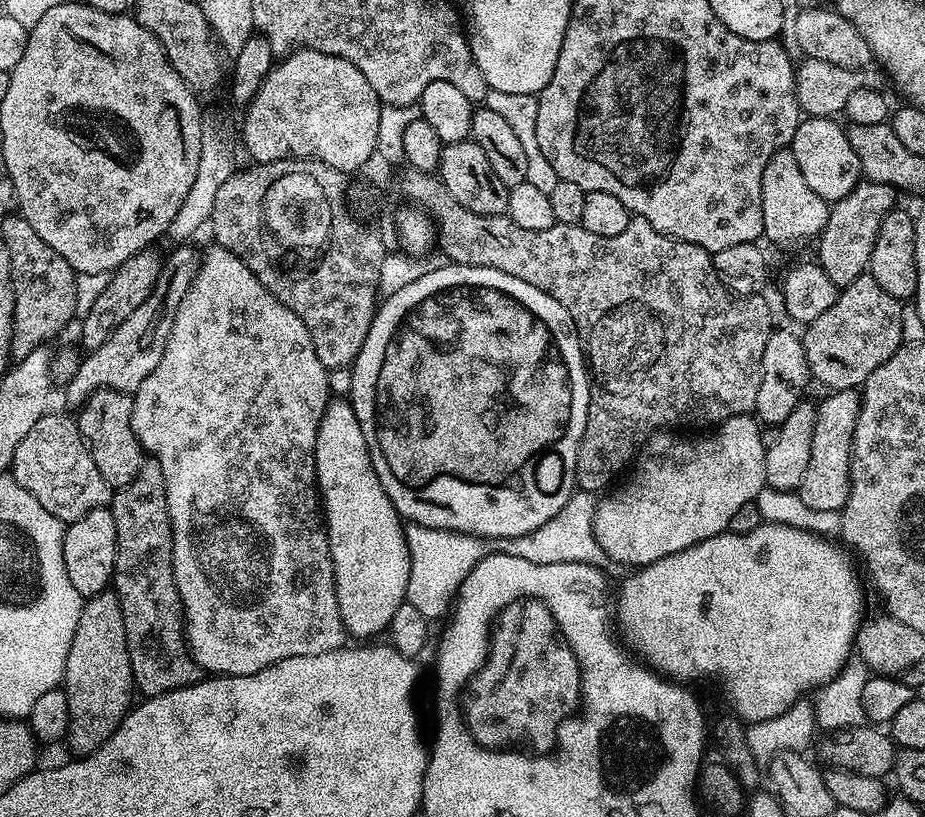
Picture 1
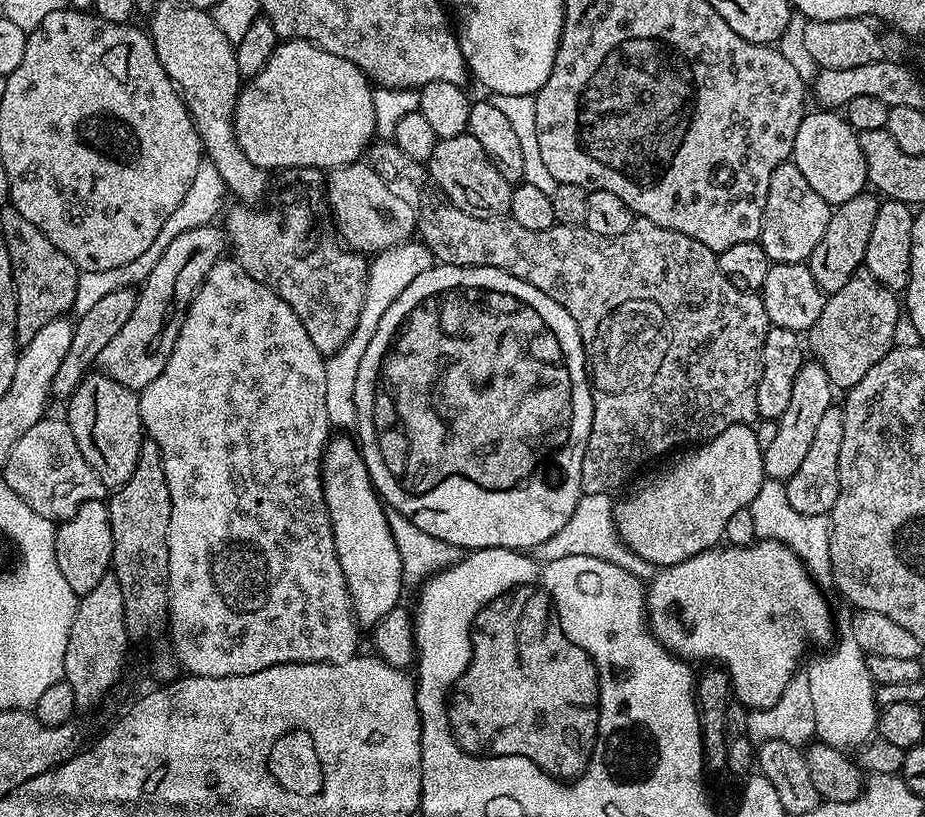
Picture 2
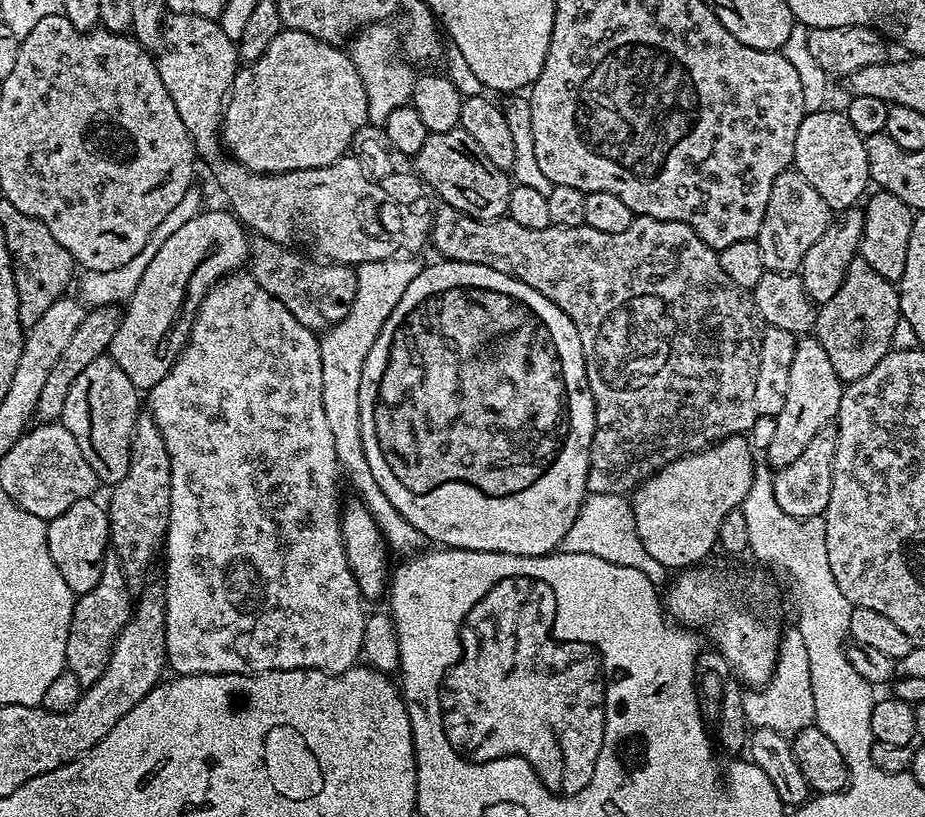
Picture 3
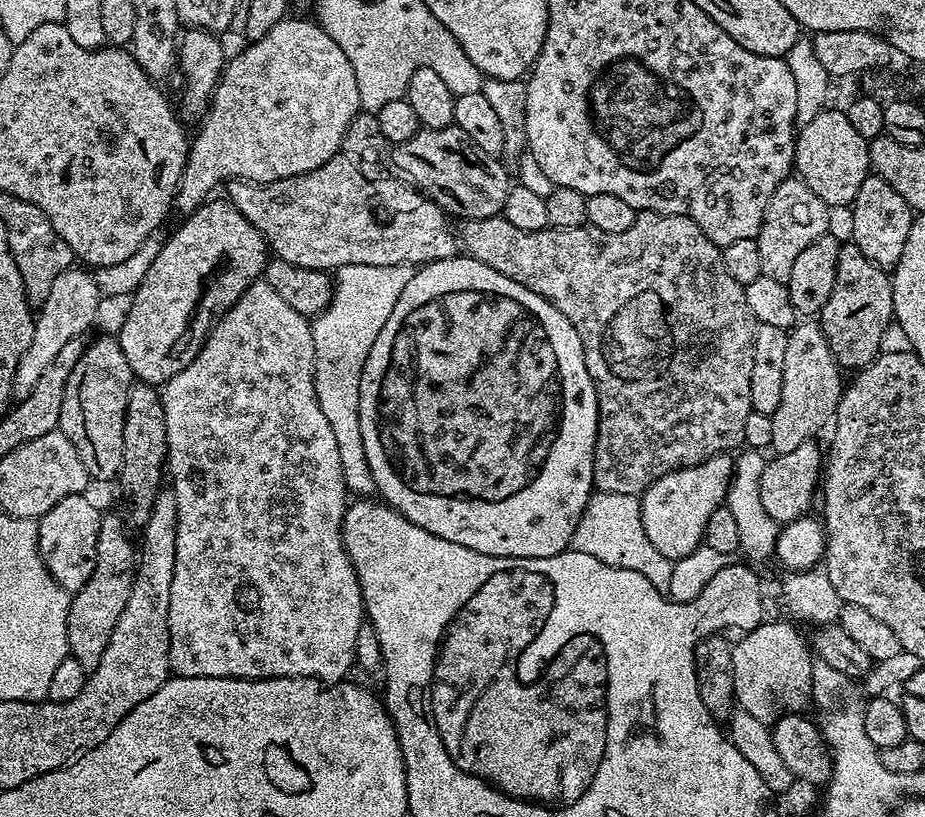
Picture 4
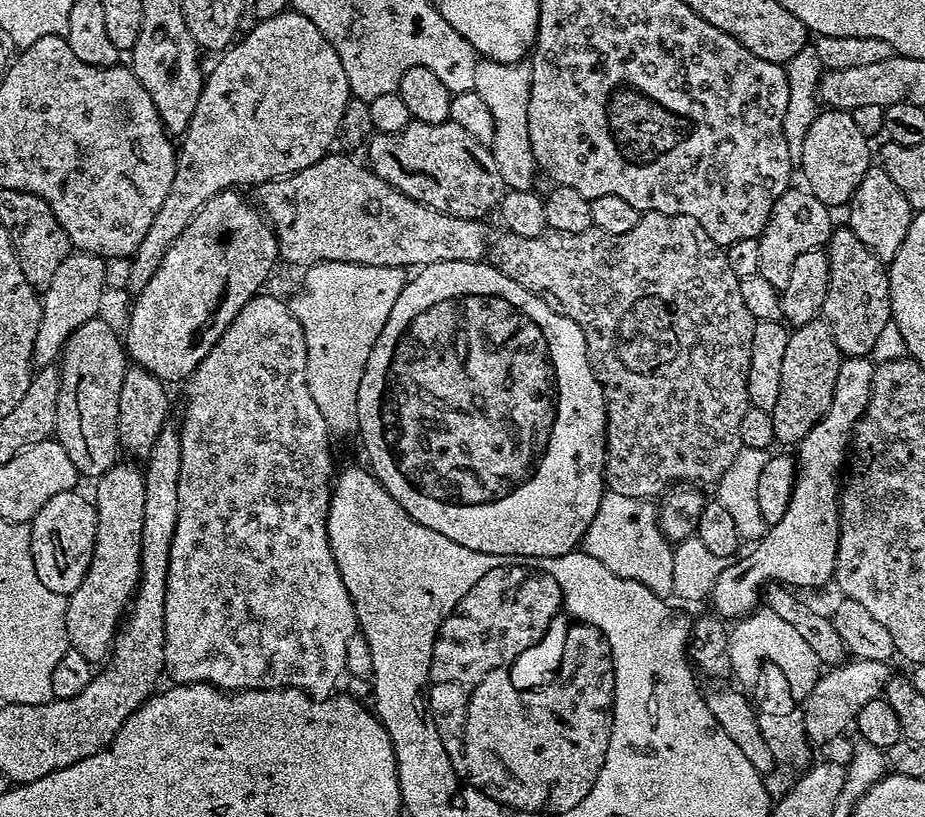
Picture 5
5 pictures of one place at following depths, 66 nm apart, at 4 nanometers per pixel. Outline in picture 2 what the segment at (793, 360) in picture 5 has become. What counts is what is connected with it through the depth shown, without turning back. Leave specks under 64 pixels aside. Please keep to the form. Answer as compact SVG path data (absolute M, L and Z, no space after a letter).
M814 358L805 359L798 370L798 378L794 378L790 406L786 406L786 414L782 414L778 420L778 435L770 441L770 446L764 448L764 474L767 479L787 482L797 472L798 466L802 466L821 418L828 408L833 407L832 395L834 389L826 370Z

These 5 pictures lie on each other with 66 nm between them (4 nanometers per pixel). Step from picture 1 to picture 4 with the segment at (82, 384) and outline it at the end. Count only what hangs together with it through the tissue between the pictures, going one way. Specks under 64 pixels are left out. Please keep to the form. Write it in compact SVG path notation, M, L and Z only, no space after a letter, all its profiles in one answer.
M216 199L201 203L195 212L183 217L184 225L163 241L146 276L130 296L132 305L124 316L118 339L122 354L126 354L126 362L130 362L133 377L141 384L163 386L170 378L174 378L174 374L186 370L186 366L190 366L198 354L206 324L196 320L196 311L200 308L204 288L208 288L208 312L212 318L219 318L227 308L232 308L250 284L261 279L264 266L270 259L270 249L262 234L254 230L254 226L250 226L250 222L246 222L246 218L242 218L242 214L238 214L236 207L229 204L227 199Z

